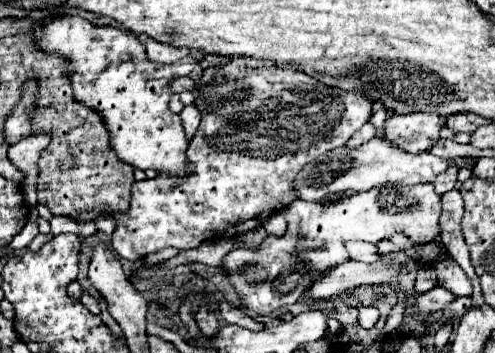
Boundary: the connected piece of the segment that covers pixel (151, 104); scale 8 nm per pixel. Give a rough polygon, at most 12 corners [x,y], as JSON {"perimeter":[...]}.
{"perimeter":[[80,16],[34,36],[70,60],[74,98],[106,118],[120,160],[188,178],[168,66],[138,36]]}

